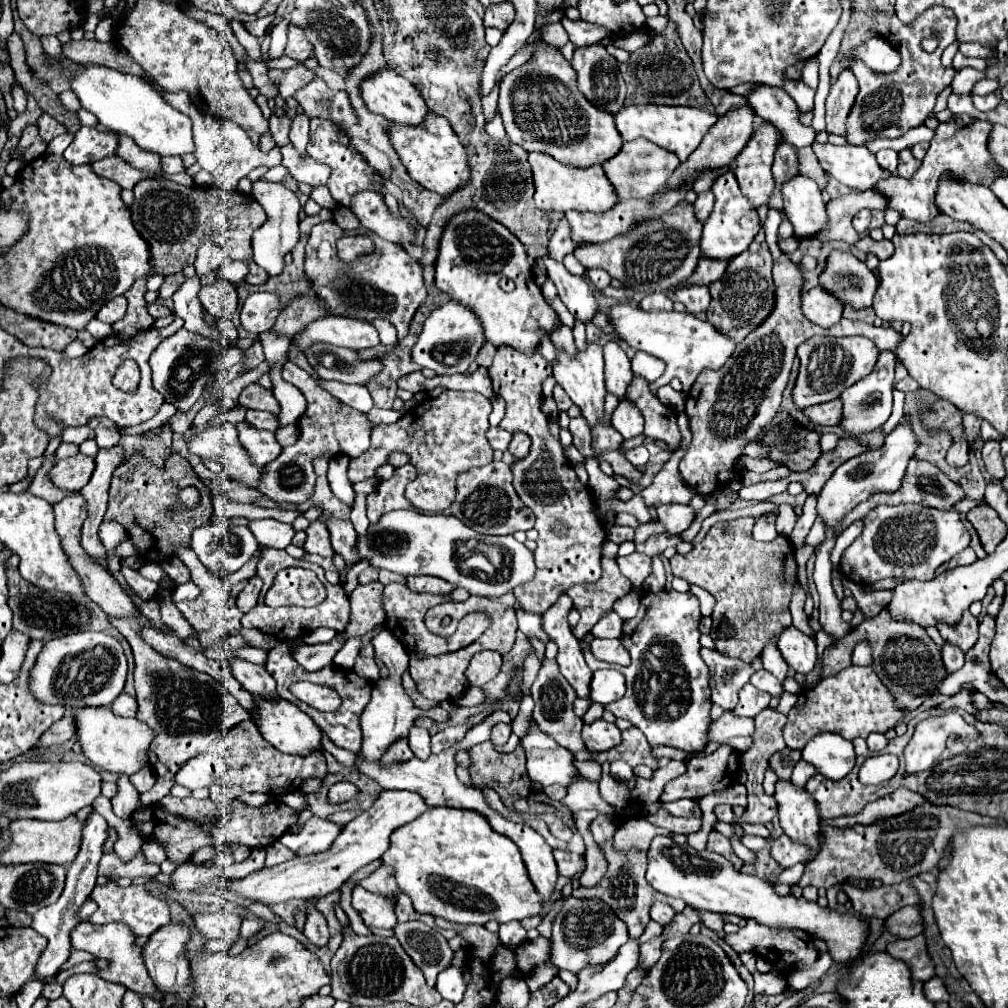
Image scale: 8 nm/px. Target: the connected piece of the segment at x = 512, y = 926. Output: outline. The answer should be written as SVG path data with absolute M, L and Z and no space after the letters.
M513 920L499 926L499 938L505 946L519 946L527 940L527 930L521 926L519 920Z

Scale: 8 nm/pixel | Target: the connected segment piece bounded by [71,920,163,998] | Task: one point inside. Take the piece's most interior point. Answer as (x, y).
(112, 941)

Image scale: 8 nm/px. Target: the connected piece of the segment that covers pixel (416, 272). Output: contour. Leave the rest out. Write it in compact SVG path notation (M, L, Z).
M319 222L313 226L305 246L305 276L309 284L315 288L317 296L323 298L329 314L359 318L367 322L385 318L397 328L399 338L405 336L409 320L427 296L421 278L421 264L413 260L401 246L393 246L369 230L361 230L361 234L375 242L375 250L347 264L335 254L335 242L343 234L345 230L341 230L335 222Z

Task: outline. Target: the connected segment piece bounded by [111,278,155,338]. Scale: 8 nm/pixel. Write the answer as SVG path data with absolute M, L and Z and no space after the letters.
M139 278L127 292L125 292L125 298L129 302L127 306L127 312L125 316L115 322L111 328L113 328L113 334L115 336L129 336L133 338L135 334L139 334L141 330L147 330L153 326L153 318L149 316L147 312L147 302L143 300L143 294L145 294L145 278Z

